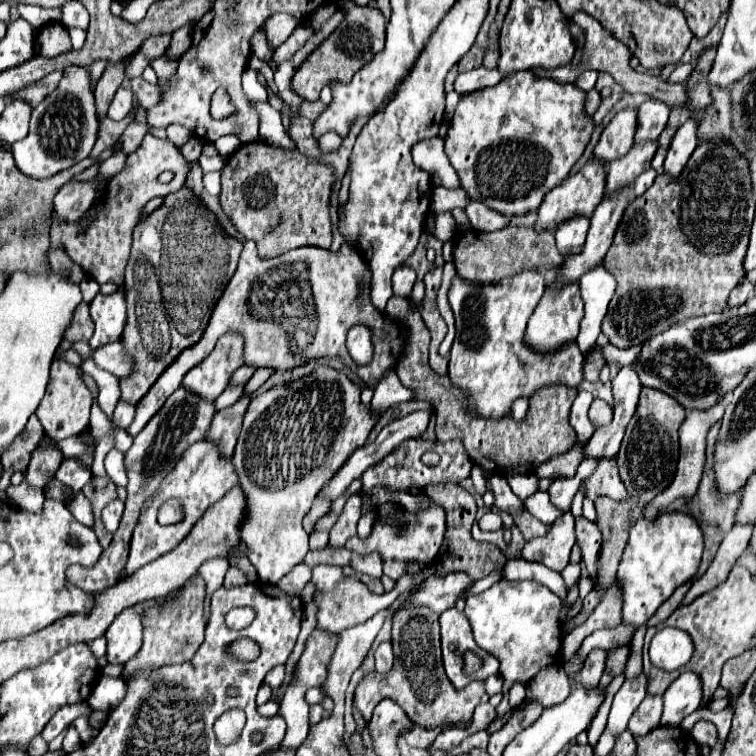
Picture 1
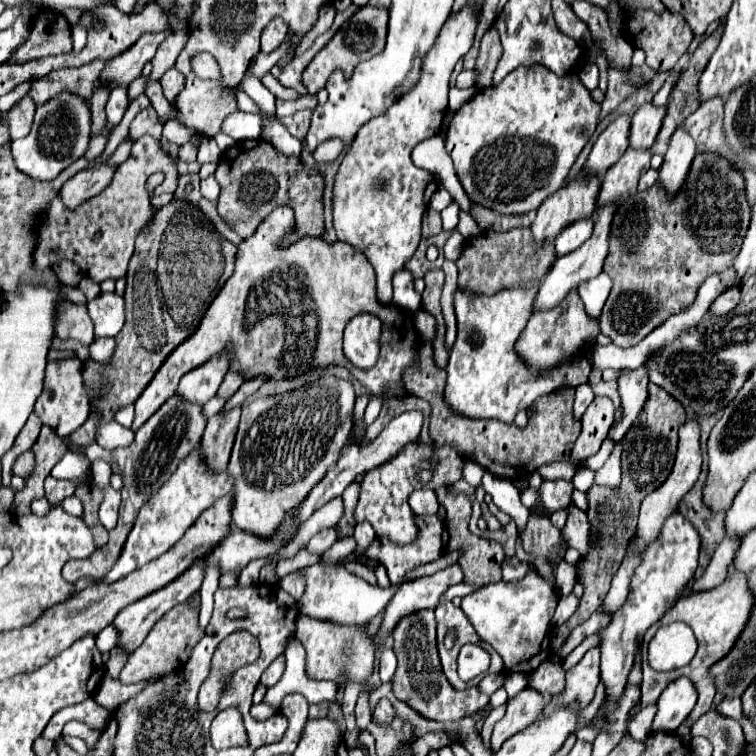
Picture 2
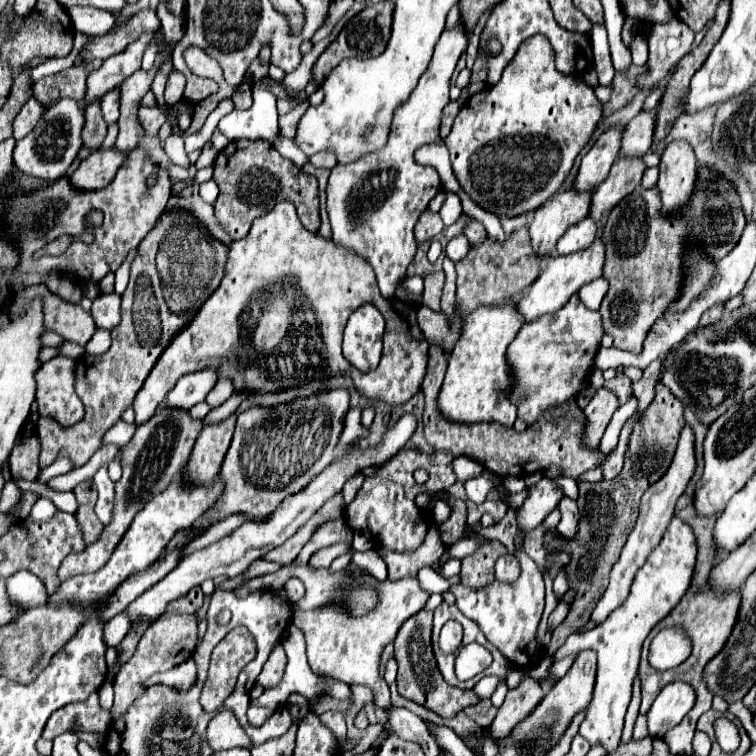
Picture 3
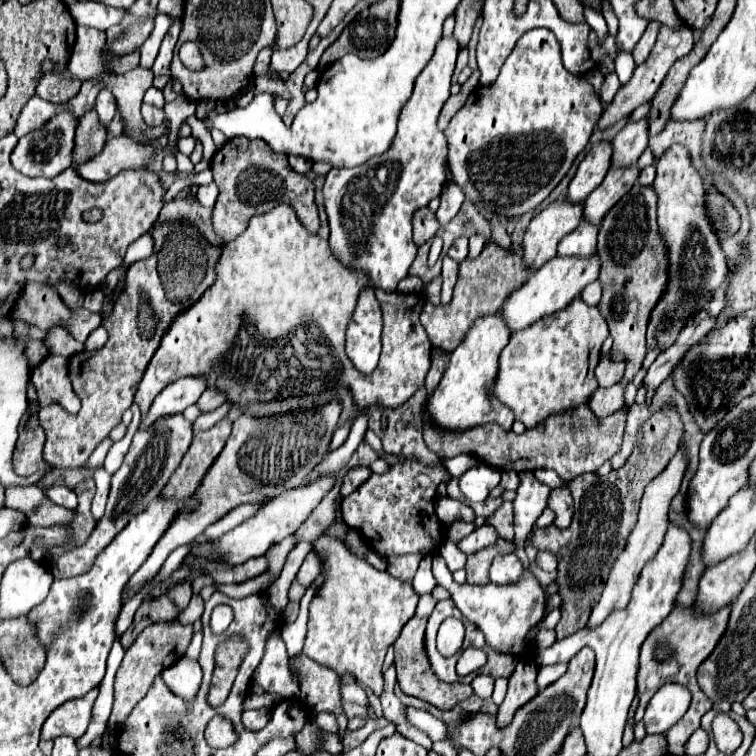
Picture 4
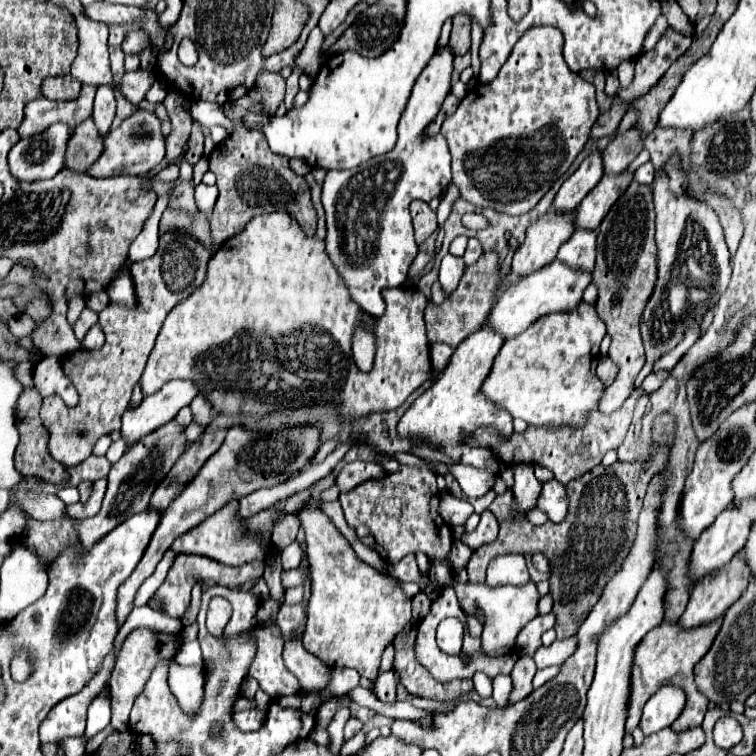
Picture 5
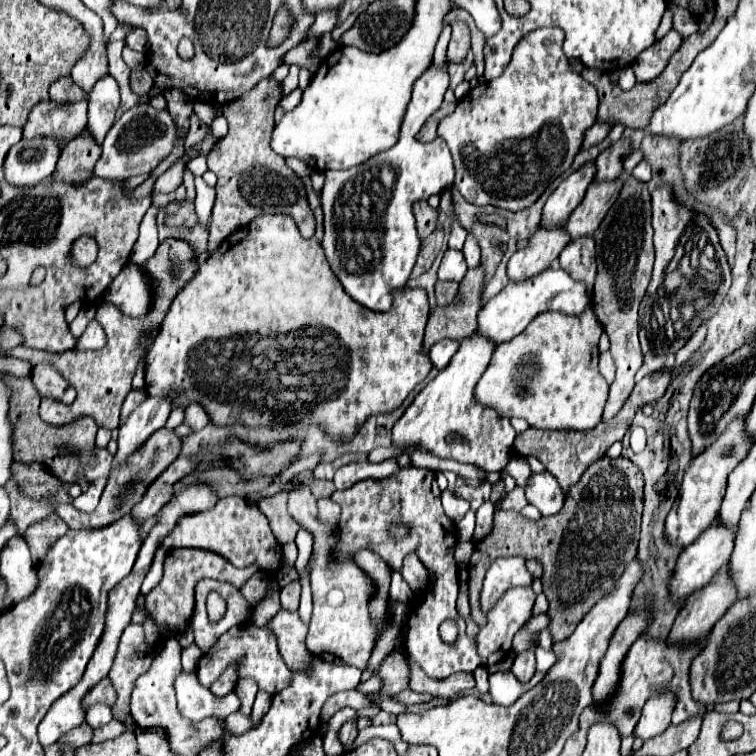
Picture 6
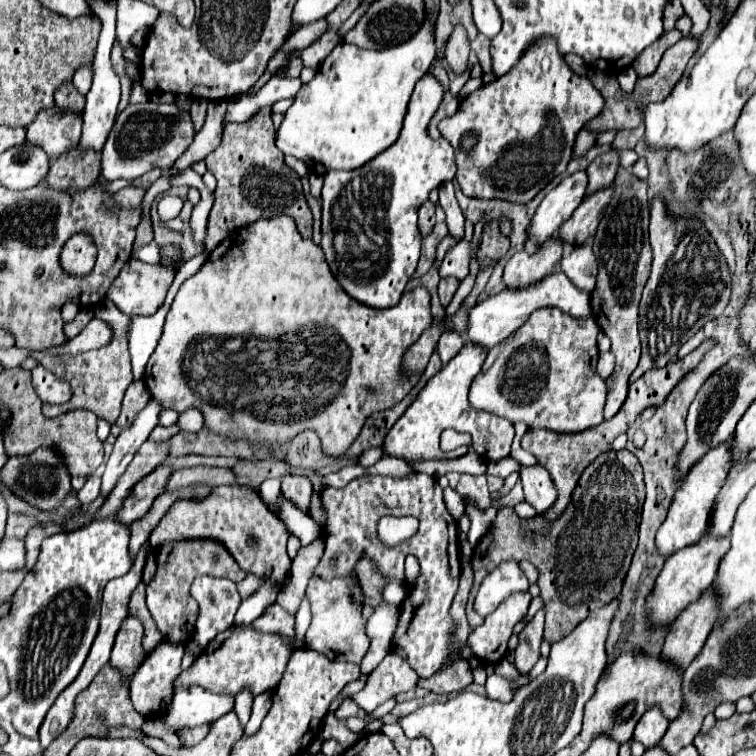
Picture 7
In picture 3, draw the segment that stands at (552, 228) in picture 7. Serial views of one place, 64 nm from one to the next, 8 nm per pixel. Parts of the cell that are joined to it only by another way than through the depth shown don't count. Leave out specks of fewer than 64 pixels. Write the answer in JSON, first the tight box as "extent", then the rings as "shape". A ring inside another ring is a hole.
{"extent":[574,126,622,192],"shape":[[[614,126],[594,142],[590,152],[580,162],[580,170],[574,182],[576,192],[590,192],[598,188],[600,182],[604,182],[610,166],[618,158],[620,136],[622,136],[622,128]]]}

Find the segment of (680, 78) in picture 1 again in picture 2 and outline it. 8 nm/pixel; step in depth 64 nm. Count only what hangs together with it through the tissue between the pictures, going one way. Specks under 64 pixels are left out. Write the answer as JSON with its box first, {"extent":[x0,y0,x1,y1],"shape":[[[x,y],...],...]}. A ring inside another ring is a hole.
{"extent":[653,74,678,106],"shape":[[[678,74],[668,76],[668,80],[665,81],[664,86],[655,94],[653,98],[653,104],[655,106],[664,106],[670,101],[672,84],[676,84],[676,76],[678,76]]]}

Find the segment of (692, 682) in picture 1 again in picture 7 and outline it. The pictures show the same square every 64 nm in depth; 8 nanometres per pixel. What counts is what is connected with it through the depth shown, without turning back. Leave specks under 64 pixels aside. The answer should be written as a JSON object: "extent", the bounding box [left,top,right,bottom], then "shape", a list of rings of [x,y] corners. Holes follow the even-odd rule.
{"extent":[634,708,670,748],"shape":[[[648,708],[634,730],[634,740],[642,742],[646,748],[652,748],[662,740],[668,724],[670,720],[660,712],[660,708]]]}

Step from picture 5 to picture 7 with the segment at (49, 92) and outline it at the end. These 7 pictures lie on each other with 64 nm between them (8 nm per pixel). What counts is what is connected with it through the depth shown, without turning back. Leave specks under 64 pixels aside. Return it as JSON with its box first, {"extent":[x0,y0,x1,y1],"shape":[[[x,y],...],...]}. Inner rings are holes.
{"extent":[54,84,84,112],"shape":[[[62,84],[56,90],[54,98],[56,98],[56,106],[62,110],[70,110],[70,112],[84,110],[84,96],[80,96],[76,88],[72,88],[72,84]]]}

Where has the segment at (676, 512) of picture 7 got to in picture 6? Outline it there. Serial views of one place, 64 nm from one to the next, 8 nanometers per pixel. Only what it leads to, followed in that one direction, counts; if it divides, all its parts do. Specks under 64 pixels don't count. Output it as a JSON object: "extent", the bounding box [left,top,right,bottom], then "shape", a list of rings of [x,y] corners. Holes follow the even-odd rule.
{"extent":[664,420,752,548],"shape":[[[736,420],[736,424],[732,424],[732,428],[728,428],[728,432],[724,432],[724,436],[720,436],[720,440],[716,440],[716,444],[708,446],[700,456],[696,456],[692,460],[690,468],[686,470],[686,474],[682,478],[678,498],[666,518],[664,542],[668,546],[684,548],[684,546],[692,544],[706,528],[710,528],[714,524],[714,520],[718,518],[720,500],[724,496],[726,478],[732,472],[732,468],[736,468],[736,464],[740,460],[744,460],[750,446],[752,446],[752,442],[744,434],[744,420]]]}

